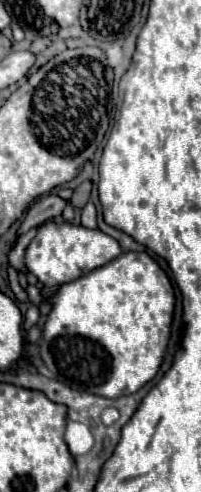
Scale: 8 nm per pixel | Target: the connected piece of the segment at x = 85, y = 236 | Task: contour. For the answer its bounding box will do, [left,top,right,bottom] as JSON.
[26,221,118,295]

